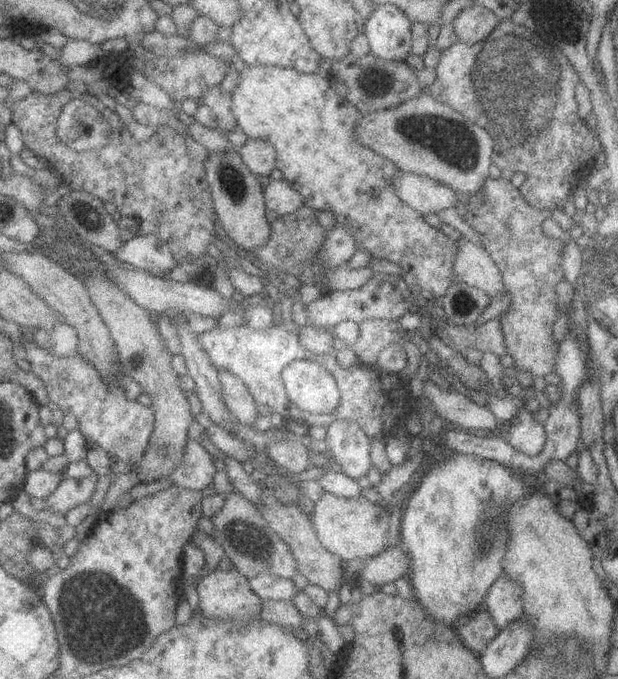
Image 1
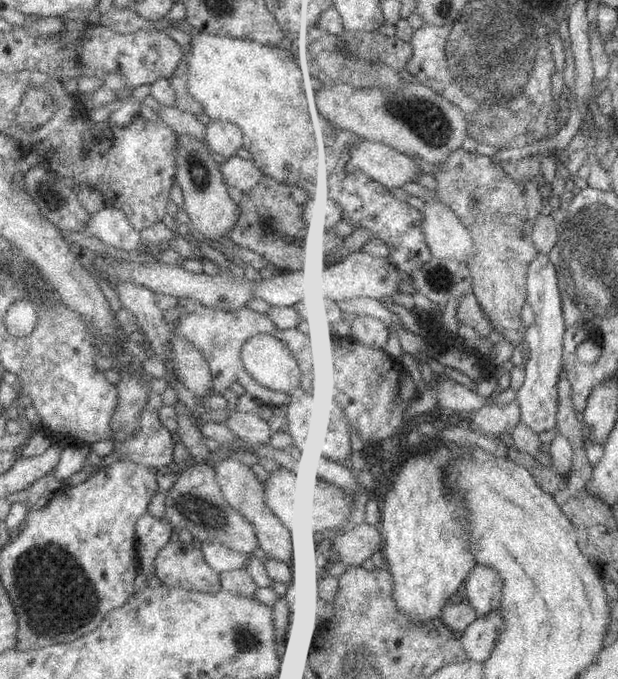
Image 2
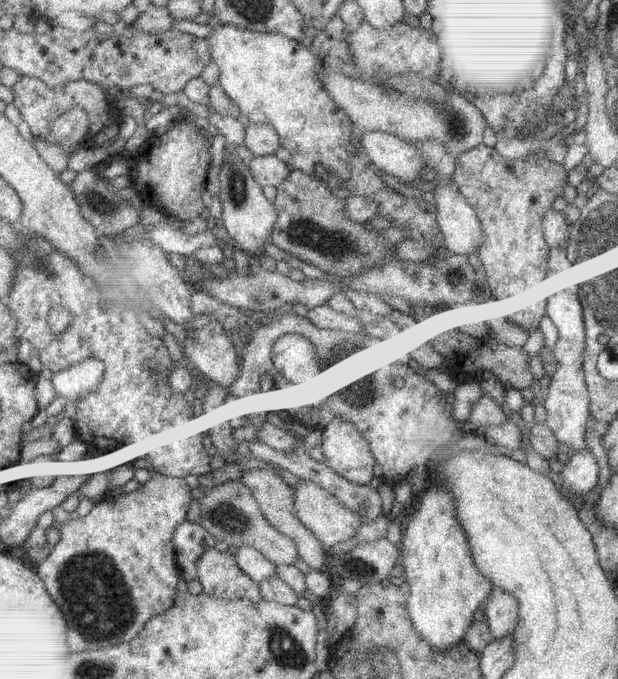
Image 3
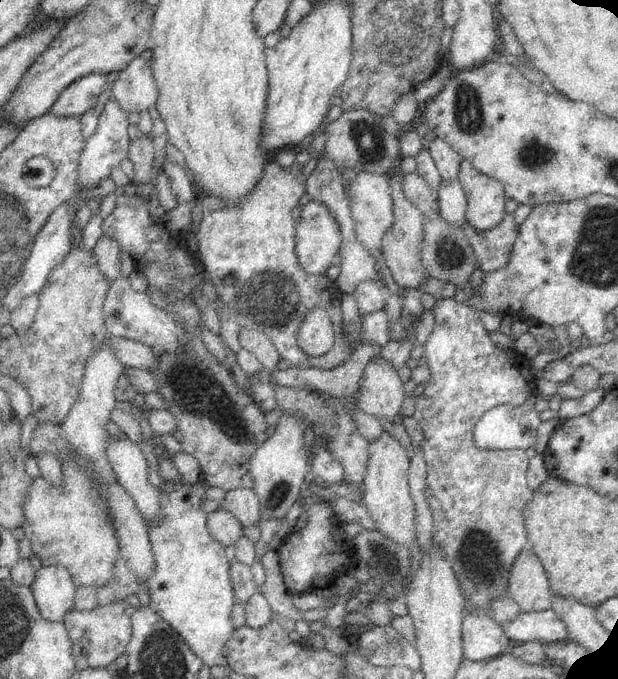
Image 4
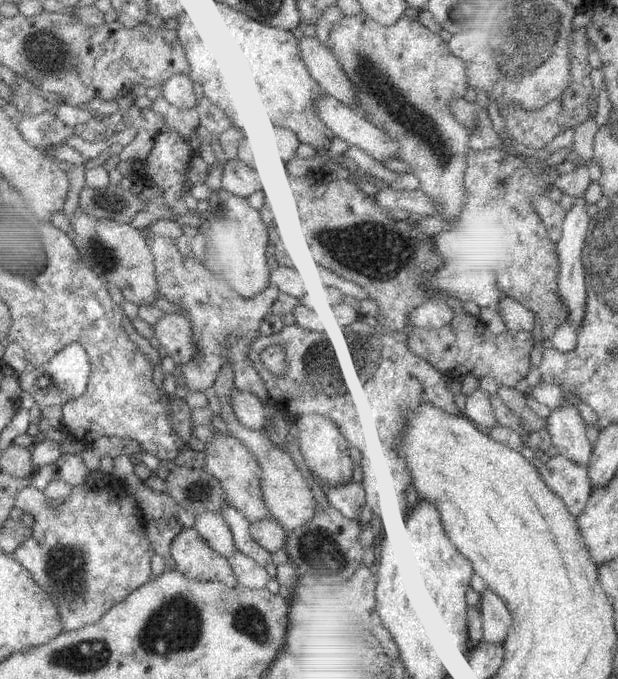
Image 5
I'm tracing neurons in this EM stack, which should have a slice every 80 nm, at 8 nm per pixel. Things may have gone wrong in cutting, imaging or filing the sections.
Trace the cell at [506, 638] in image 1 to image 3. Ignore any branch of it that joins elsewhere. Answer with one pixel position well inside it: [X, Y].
[500, 656]

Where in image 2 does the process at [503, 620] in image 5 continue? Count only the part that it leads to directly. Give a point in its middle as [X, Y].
[483, 588]

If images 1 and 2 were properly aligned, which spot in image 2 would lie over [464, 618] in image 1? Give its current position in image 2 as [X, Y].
[444, 596]

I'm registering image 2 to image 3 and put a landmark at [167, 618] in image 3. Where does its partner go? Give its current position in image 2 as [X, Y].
[124, 607]

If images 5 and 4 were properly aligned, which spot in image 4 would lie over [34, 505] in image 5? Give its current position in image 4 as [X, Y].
[594, 330]

